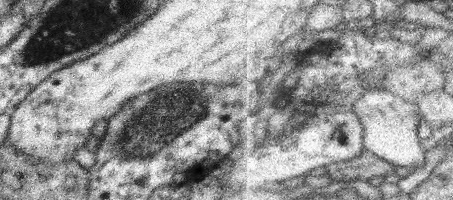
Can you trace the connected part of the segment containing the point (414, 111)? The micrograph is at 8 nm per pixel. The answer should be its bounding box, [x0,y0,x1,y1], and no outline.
[355,88,429,172]

